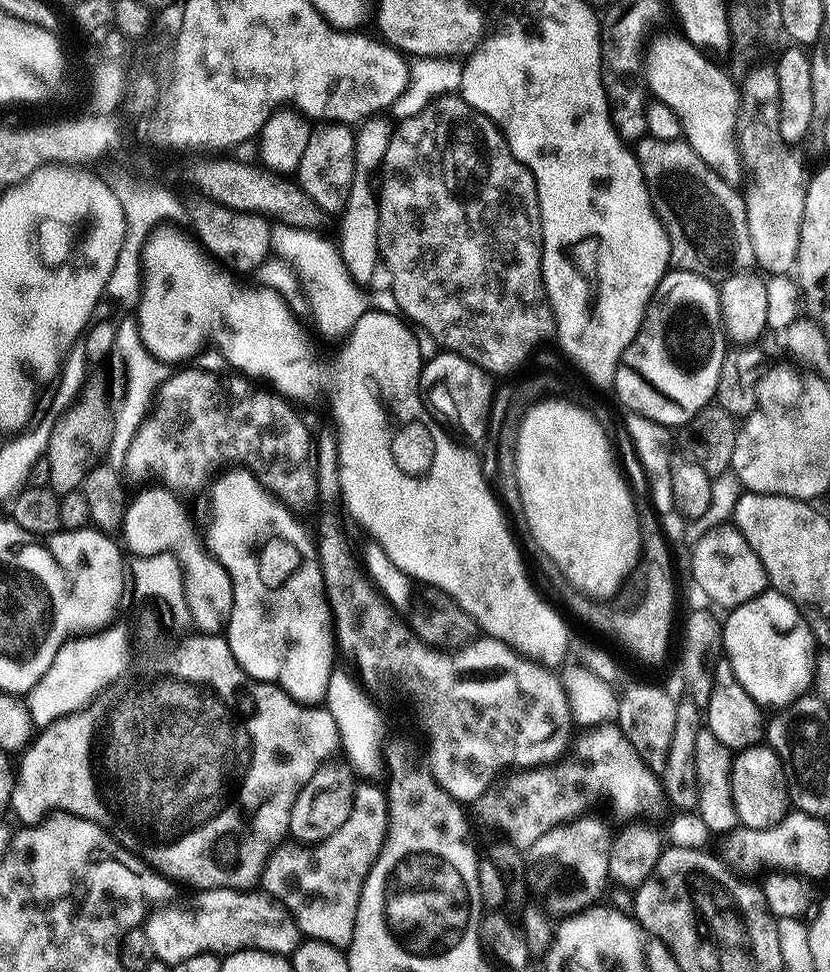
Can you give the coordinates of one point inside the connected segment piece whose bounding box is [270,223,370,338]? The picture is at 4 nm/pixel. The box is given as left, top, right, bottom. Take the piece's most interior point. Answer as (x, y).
(334, 297)

